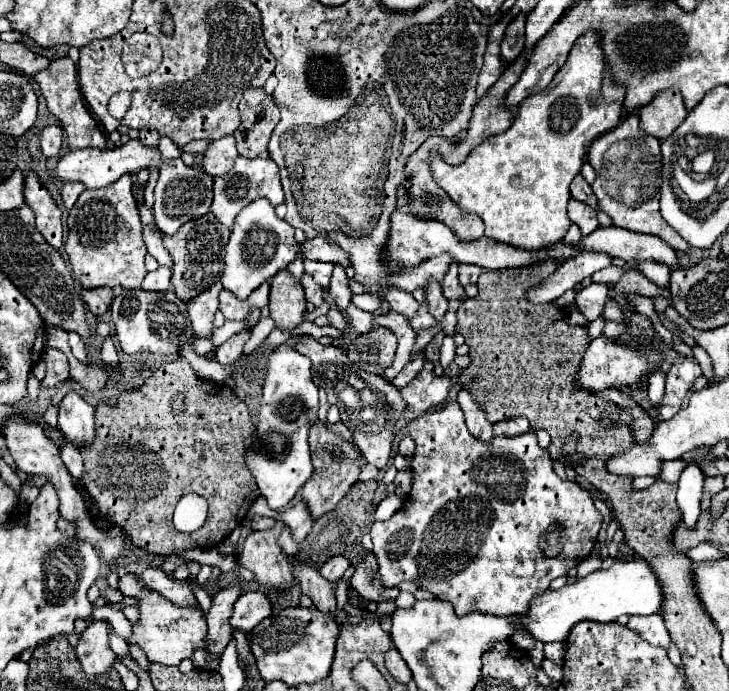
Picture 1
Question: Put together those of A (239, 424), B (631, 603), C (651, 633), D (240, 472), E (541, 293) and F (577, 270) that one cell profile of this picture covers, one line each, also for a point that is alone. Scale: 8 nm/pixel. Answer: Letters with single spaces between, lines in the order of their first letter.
A D
B
C
E F

